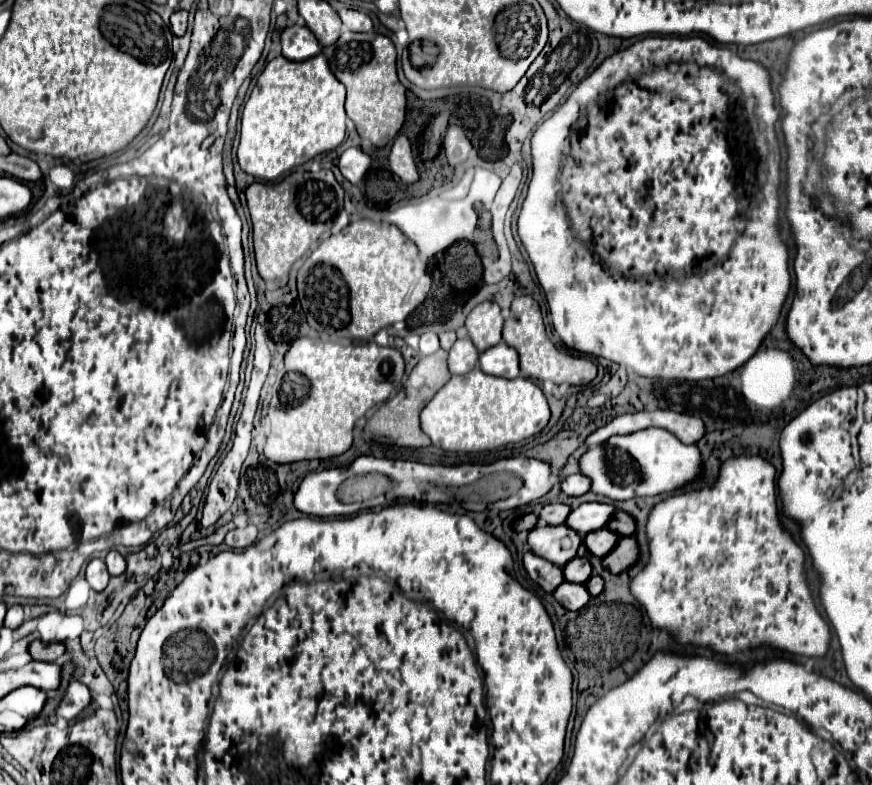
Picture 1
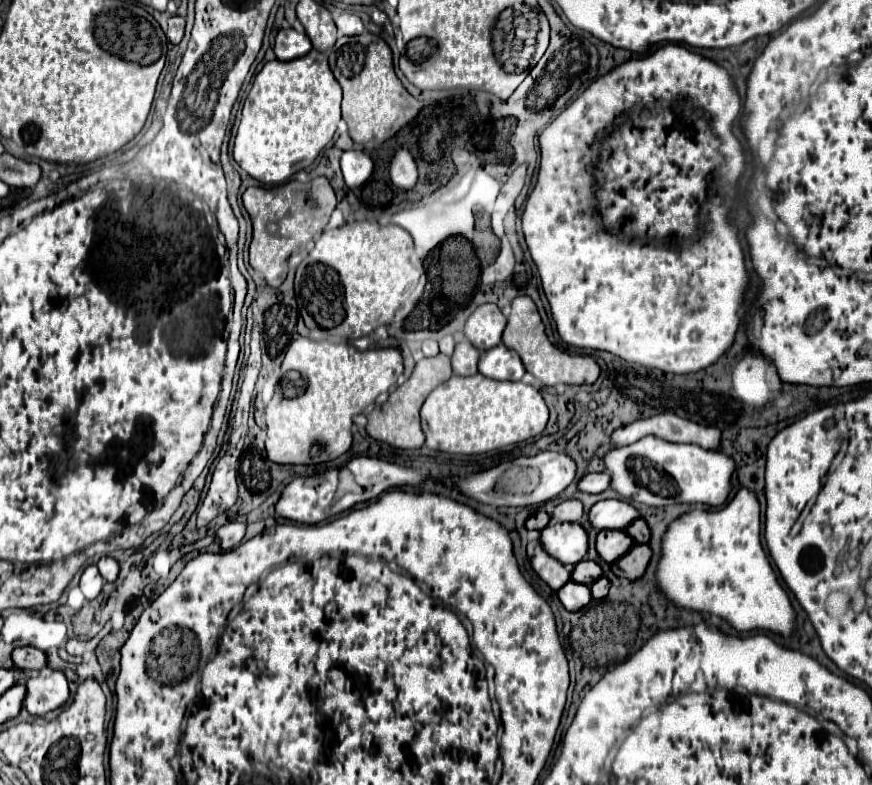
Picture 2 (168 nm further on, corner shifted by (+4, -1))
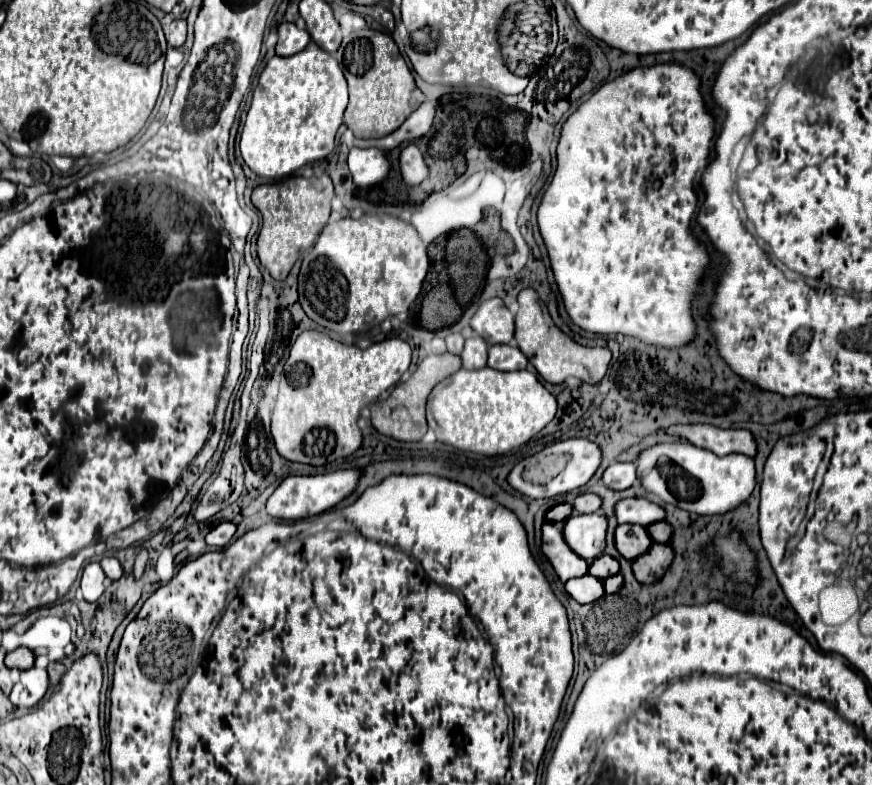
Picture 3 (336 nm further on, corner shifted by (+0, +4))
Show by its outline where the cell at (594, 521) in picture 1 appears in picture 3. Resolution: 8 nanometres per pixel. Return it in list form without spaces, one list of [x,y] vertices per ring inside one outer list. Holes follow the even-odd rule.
[[[622,499],[616,505],[616,519],[618,523],[638,523],[648,527],[656,521],[664,521],[666,511],[648,499]]]

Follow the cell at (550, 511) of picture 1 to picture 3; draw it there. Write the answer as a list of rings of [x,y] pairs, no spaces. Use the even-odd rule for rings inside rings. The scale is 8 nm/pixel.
[[[584,493],[584,495],[578,495],[574,499],[574,511],[572,515],[584,515],[584,513],[596,513],[602,505],[602,499],[594,493]]]

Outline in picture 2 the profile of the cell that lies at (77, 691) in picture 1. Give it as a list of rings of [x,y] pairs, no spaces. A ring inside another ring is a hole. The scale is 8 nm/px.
[[[58,670],[52,672],[48,678],[42,678],[42,676],[28,678],[26,688],[28,688],[28,694],[24,700],[24,708],[34,716],[44,716],[64,706],[70,698],[68,680]]]

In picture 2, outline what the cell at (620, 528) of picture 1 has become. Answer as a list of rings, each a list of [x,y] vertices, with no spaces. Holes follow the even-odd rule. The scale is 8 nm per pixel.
[[[636,518],[636,522],[632,522],[626,528],[626,532],[630,538],[634,538],[634,542],[640,542],[640,544],[646,544],[650,540],[650,530],[642,518]]]

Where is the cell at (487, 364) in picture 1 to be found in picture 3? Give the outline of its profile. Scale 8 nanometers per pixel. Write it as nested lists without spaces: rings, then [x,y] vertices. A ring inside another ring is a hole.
[[[494,345],[488,351],[488,367],[498,371],[518,371],[526,369],[528,359],[518,347],[512,345]]]

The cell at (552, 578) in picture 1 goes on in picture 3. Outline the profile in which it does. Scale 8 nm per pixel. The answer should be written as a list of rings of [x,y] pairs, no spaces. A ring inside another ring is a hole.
[[[564,521],[562,523],[544,523],[542,527],[542,551],[544,555],[550,559],[550,563],[554,565],[560,581],[568,581],[572,577],[582,577],[588,573],[588,561],[582,559],[580,555],[576,555],[568,543],[564,541],[562,535],[564,529]]]

